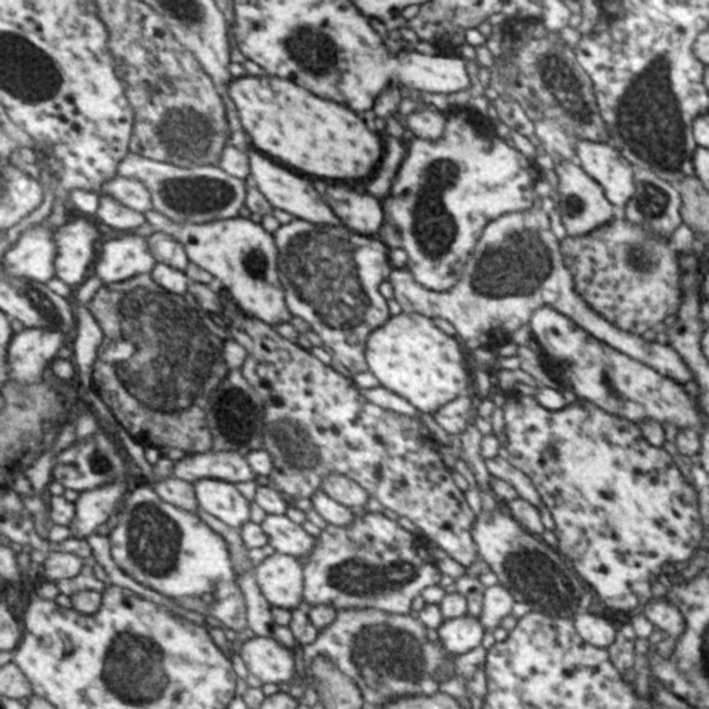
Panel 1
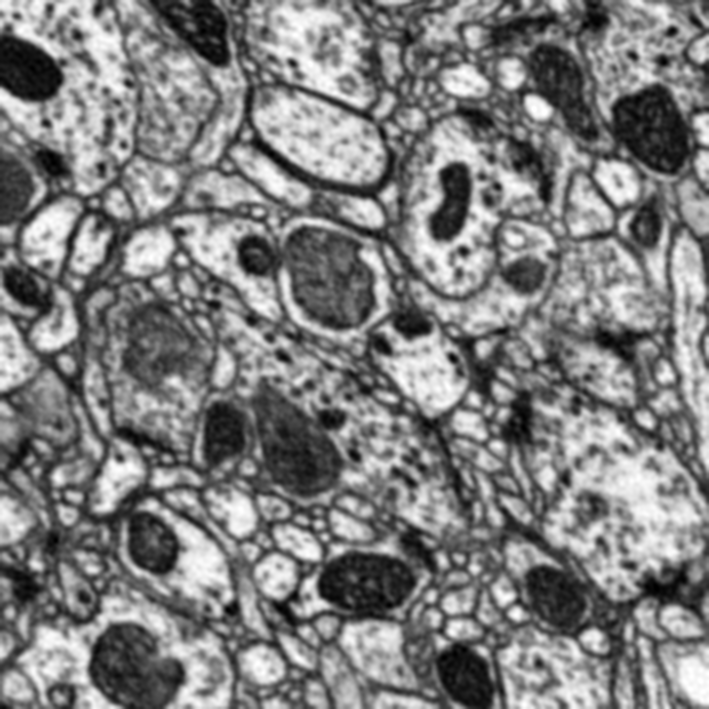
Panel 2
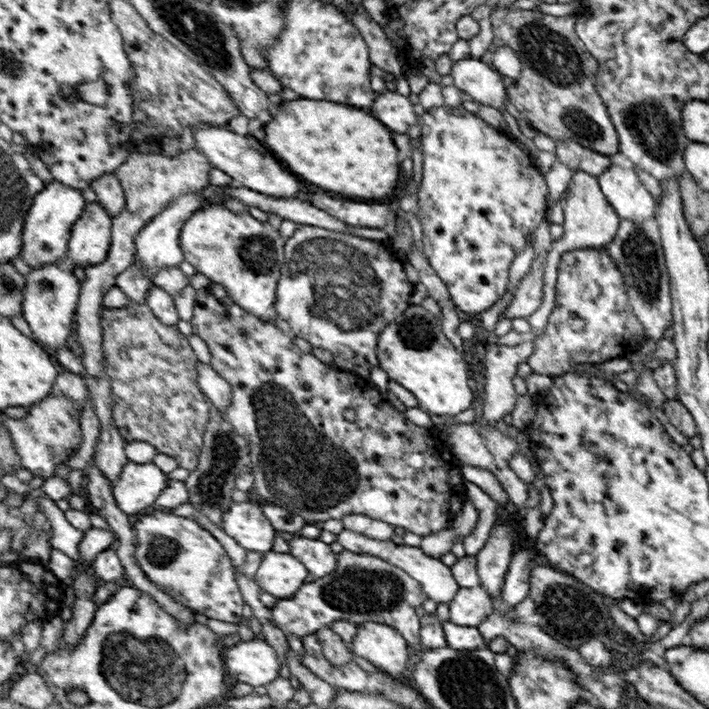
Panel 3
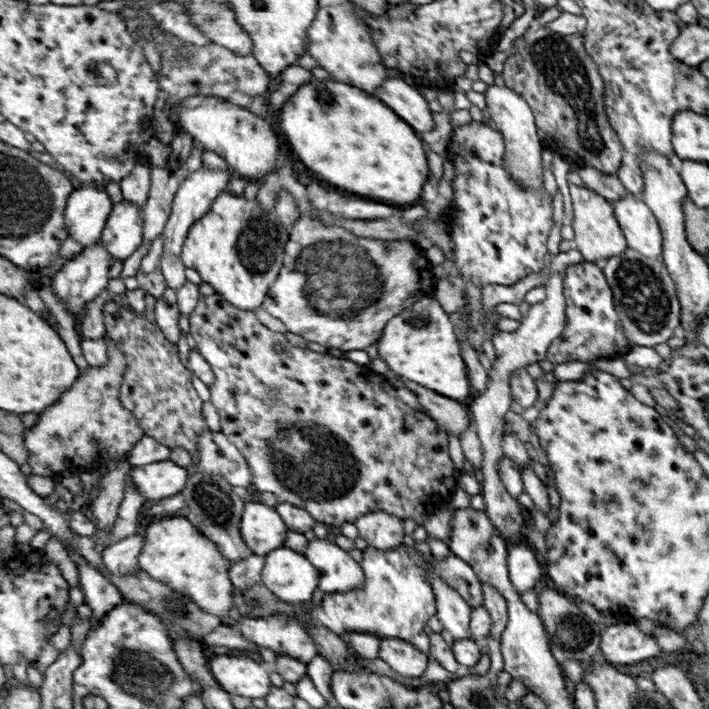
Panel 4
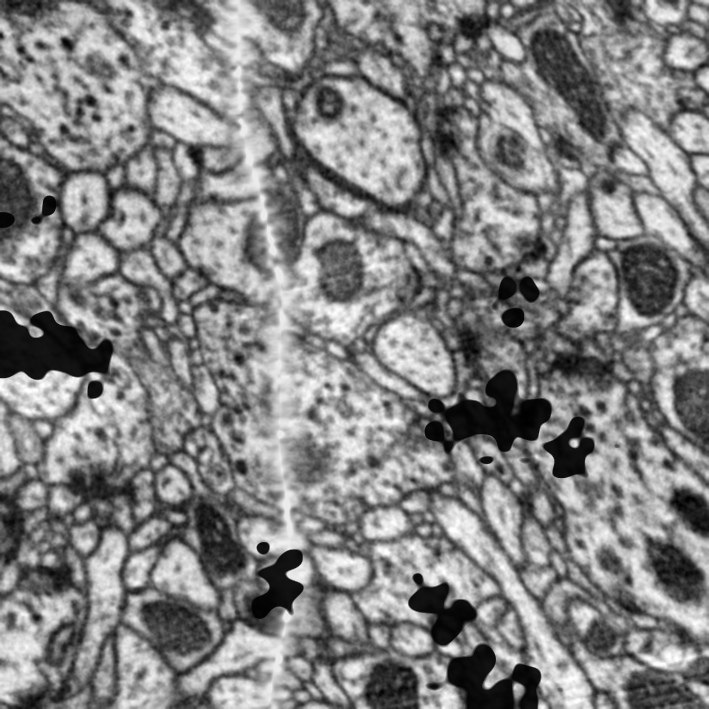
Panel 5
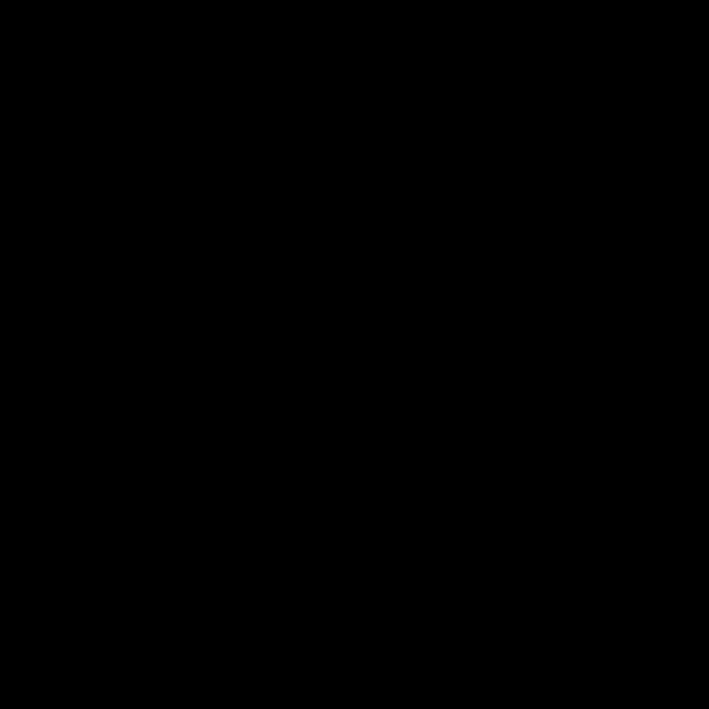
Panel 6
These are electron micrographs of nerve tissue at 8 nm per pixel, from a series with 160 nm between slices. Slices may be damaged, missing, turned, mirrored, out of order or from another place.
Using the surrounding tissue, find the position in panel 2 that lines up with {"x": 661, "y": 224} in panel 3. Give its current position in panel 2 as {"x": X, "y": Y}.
{"x": 665, "y": 223}

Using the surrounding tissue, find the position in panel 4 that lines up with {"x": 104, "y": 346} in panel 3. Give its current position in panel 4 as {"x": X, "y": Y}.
{"x": 117, "y": 345}

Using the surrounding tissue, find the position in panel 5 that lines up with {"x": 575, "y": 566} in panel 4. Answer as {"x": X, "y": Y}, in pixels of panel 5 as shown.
{"x": 579, "y": 558}

